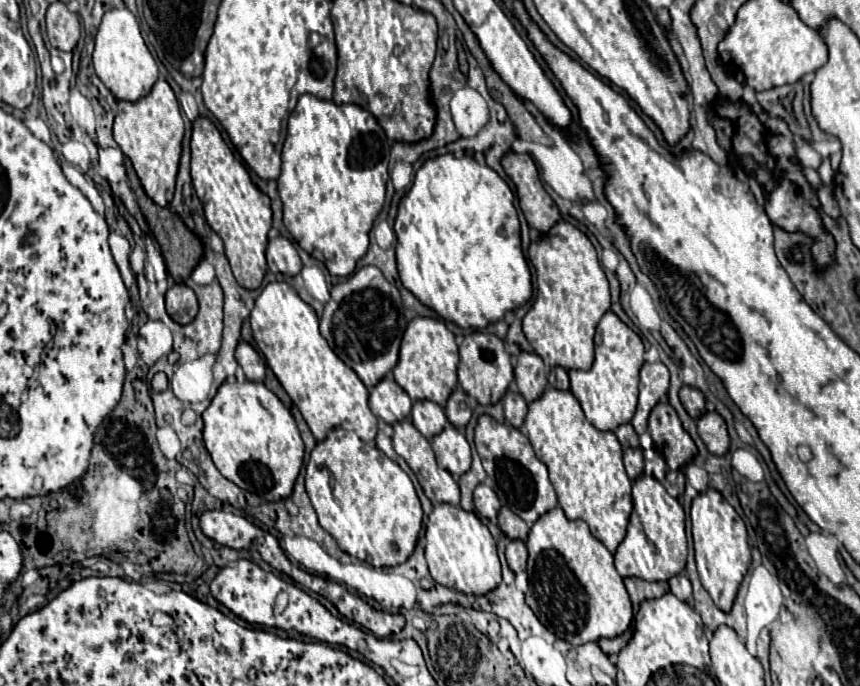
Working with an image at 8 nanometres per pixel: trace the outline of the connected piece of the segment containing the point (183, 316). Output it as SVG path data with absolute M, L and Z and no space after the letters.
M183 283L169 287L169 291L165 295L165 303L167 303L169 317L181 325L191 323L197 315L197 297L195 297L193 289L189 289Z

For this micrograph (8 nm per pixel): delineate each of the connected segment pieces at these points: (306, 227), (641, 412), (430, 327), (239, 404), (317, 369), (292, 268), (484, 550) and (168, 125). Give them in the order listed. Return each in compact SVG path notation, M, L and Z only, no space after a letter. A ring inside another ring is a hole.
M301 95L299 101L297 101L297 107L289 115L289 131L287 131L287 139L285 139L283 155L281 155L283 165L281 165L281 175L277 179L279 197L283 201L283 223L285 223L287 231L293 235L293 239L299 243L299 247L303 247L313 259L325 263L325 267L329 269L329 273L333 277L345 277L345 275L351 275L355 271L357 261L367 253L367 247L369 247L369 231L371 231L371 227L373 227L373 223L375 223L375 219L381 213L383 203L385 203L385 183L389 179L387 165L389 165L389 149L391 147L389 147L387 135L379 127L377 119L375 119L375 125L367 125L369 119L371 119L369 111L361 109L359 105L335 105L333 101L323 101L323 99L317 99L313 95Z
M661 361L645 363L641 369L641 383L639 383L639 405L631 421L637 435L643 435L647 431L649 413L667 393L667 389L669 389L669 369Z
M415 317L413 321L409 321L401 341L399 363L393 369L393 375L397 385L403 387L413 401L429 399L445 407L449 395L457 387L457 365L459 365L459 353L455 335L445 327L441 319Z
M225 381L203 413L203 441L223 477L265 501L281 501L293 493L303 465L303 439L289 409L263 383Z
M285 281L269 283L255 301L249 321L259 351L301 411L317 441L325 439L327 433L337 427L355 431L361 441L375 441L379 421L367 405L367 387L357 373L331 351L319 333L319 319L313 307L309 307L295 289L291 289Z
M275 237L275 239L269 241L267 257L277 265L277 269L283 275L289 275L289 277L295 277L301 271L301 267L303 267L295 247L285 237Z
M447 503L435 505L429 515L425 539L427 539L425 557L429 563L429 571L439 585L469 595L483 595L499 587L501 563L497 557L495 539L491 537L489 529L477 519L475 513L467 513L457 505Z
M159 79L147 97L135 103L119 101L117 105L119 111L113 125L113 137L121 147L121 151L131 159L145 193L159 207L167 207L175 193L175 179L181 159L181 141L185 133L185 125L175 93L167 81Z

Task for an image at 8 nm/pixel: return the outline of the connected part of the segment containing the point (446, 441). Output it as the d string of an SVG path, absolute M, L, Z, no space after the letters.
M451 423L445 425L445 429L433 437L431 441L437 463L445 467L451 475L459 477L471 467L471 447L465 439L465 435L455 429Z

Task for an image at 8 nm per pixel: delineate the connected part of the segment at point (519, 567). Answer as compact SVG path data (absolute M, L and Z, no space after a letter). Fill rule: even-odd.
M511 541L507 545L505 557L507 557L507 563L509 563L513 573L525 571L525 567L527 567L527 547L525 547L523 541Z

